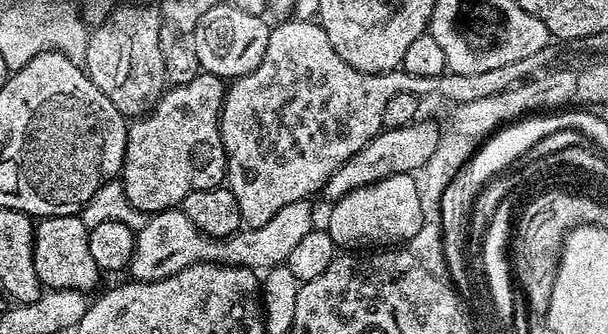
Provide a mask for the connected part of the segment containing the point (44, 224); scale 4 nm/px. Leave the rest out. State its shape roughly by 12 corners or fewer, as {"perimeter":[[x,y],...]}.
{"perimeter":[[80,215],[35,224],[45,288],[92,293],[102,272]]}

